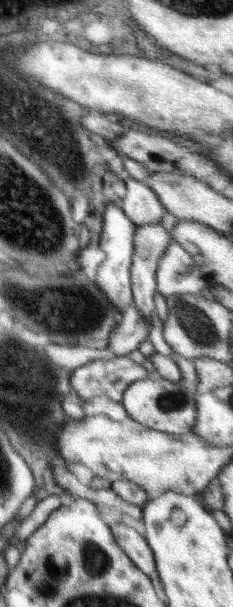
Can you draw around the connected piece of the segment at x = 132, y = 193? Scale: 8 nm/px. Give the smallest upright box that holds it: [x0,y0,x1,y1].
[118,177,166,226]

